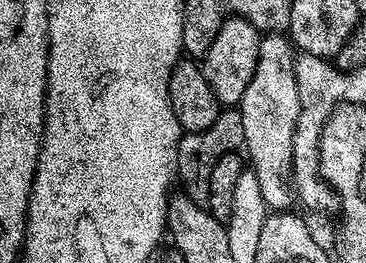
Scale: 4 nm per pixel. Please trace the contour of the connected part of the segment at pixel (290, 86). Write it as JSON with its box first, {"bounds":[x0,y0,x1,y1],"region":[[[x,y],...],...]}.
{"bounds":[240,34,300,210],"region":[[[266,34],[266,35],[263,35],[261,37],[261,39],[259,39],[259,41],[258,41],[258,61],[256,62],[256,74],[252,74],[252,82],[248,82],[248,90],[244,90],[244,98],[242,99],[242,102],[241,102],[241,105],[240,105],[240,111],[242,113],[242,117],[244,118],[244,138],[246,139],[246,142],[245,142],[245,145],[244,145],[244,152],[245,152],[245,155],[248,157],[248,160],[249,160],[248,155],[250,155],[250,160],[251,160],[252,163],[254,163],[254,164],[250,163],[252,165],[252,171],[259,178],[260,188],[263,191],[264,198],[266,199],[267,206],[270,210],[286,210],[286,207],[288,207],[289,204],[290,204],[290,194],[291,194],[291,198],[292,198],[292,169],[294,167],[294,155],[292,154],[292,142],[294,141],[294,135],[296,134],[296,122],[300,118],[300,90],[298,89],[298,83],[296,82],[296,78],[294,77],[294,62],[295,62],[295,59],[296,59],[296,49],[295,49],[293,43],[291,43],[291,41],[289,39],[287,39],[287,37],[285,35],[282,35],[282,34]]]}

